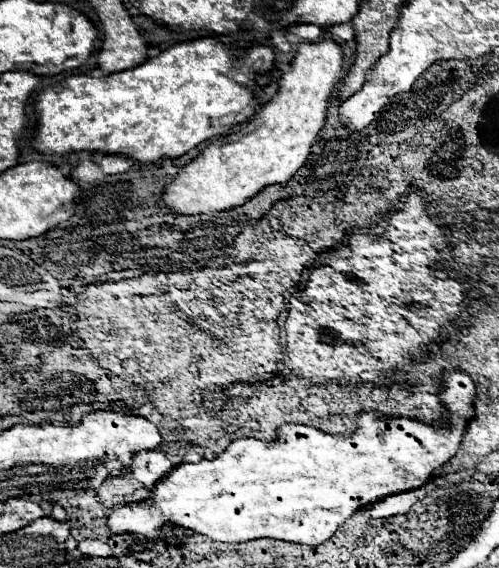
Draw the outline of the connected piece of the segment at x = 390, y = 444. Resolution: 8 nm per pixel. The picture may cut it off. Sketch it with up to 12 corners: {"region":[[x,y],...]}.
{"region":[[445,371],[451,427],[359,415],[281,425],[181,463],[113,533],[163,523],[213,541],[327,541],[423,487],[457,451],[477,389]]}

